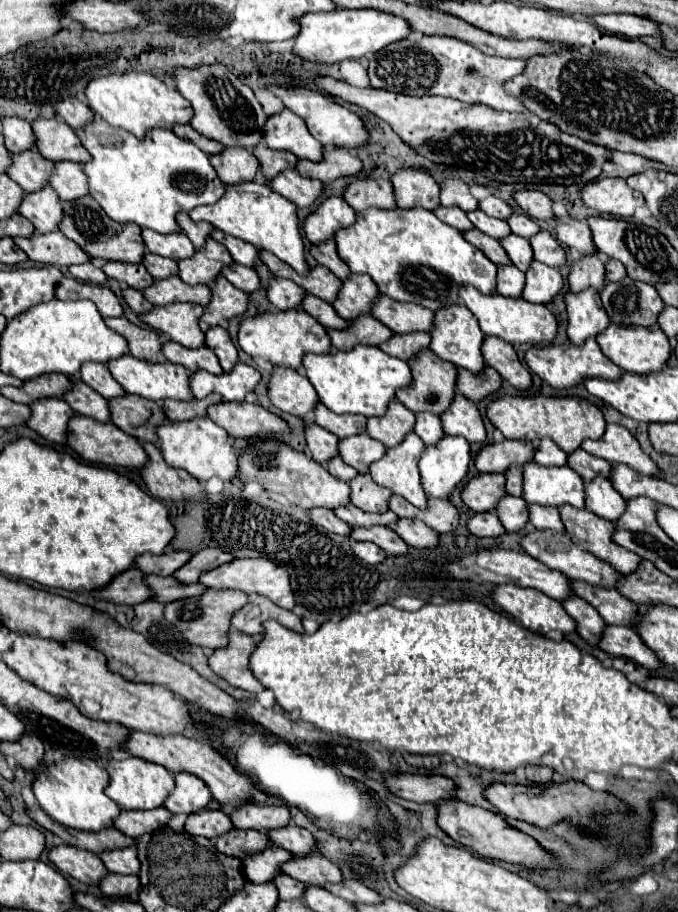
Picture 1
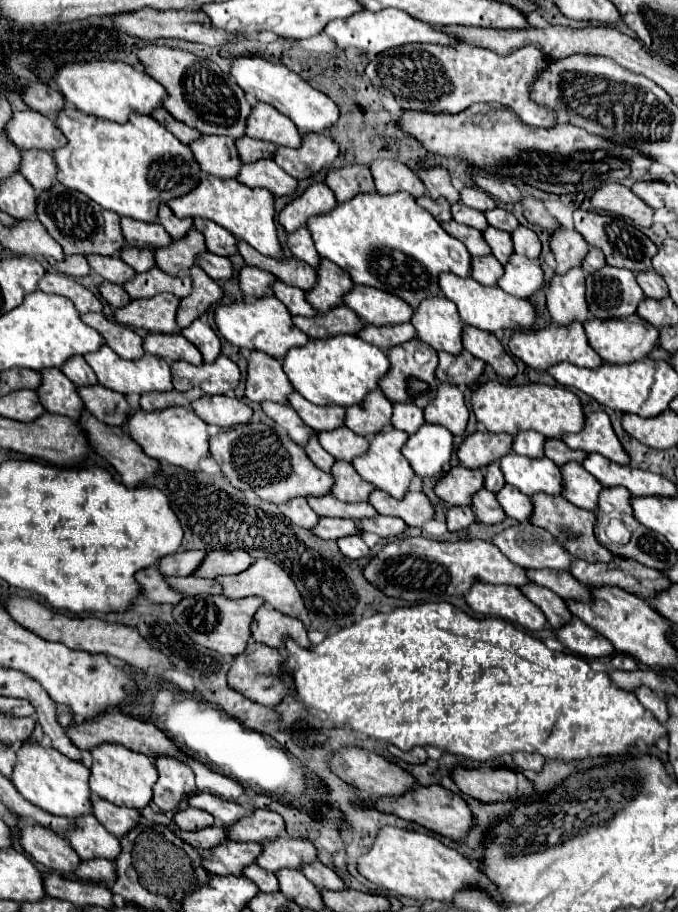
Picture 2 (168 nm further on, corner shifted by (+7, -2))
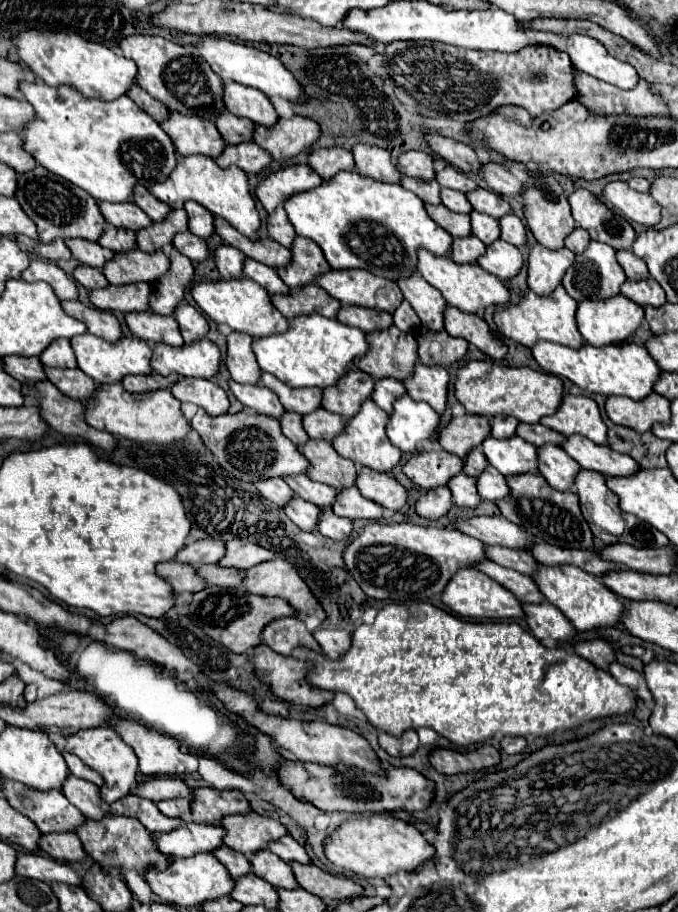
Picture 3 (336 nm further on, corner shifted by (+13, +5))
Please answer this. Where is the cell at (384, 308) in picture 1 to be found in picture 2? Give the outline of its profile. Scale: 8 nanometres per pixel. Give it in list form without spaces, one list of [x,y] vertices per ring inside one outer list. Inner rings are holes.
[[[355,285],[353,291],[345,295],[345,305],[365,323],[379,327],[409,323],[413,317],[413,309],[405,301],[367,285]]]

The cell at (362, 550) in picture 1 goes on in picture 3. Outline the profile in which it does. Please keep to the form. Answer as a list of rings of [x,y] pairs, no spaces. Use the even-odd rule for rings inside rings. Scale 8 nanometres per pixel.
[[[321,508],[317,528],[319,528],[319,532],[323,532],[323,536],[333,538],[333,540],[349,538],[351,532],[353,532],[353,524],[351,524],[351,520],[341,518],[341,516],[335,516],[329,508]]]

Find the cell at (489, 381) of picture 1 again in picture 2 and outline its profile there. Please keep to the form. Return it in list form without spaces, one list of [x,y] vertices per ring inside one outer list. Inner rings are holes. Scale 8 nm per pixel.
[[[463,349],[459,355],[449,355],[441,351],[439,367],[435,373],[441,383],[453,383],[459,387],[459,385],[475,383],[483,375],[483,369],[485,369],[485,363]]]

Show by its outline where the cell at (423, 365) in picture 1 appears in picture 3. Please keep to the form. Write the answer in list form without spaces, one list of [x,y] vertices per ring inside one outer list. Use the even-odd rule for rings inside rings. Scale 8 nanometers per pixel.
[[[395,324],[379,332],[369,332],[367,342],[371,348],[367,356],[355,360],[355,368],[367,372],[373,378],[405,380],[413,374],[417,362],[417,340],[411,332],[401,332]]]

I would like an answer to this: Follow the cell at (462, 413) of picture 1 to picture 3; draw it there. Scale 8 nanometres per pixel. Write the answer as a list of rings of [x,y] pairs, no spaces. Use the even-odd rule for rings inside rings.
[[[417,362],[413,376],[403,380],[403,386],[413,400],[423,400],[437,414],[443,414],[447,404],[447,382],[449,382],[449,374],[445,368],[425,366]]]

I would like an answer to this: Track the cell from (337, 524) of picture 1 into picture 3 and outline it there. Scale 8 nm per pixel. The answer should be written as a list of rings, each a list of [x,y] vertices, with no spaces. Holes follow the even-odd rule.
[[[283,478],[259,480],[259,482],[255,482],[255,486],[257,486],[257,490],[259,490],[267,500],[271,500],[271,502],[277,504],[277,506],[285,506],[285,504],[291,500],[291,496],[293,496],[293,490],[285,484]]]

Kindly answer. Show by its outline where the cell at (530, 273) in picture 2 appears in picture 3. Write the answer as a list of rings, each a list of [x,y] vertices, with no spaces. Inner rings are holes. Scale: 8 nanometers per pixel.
[[[499,238],[487,246],[487,252],[477,260],[477,264],[487,272],[495,274],[497,278],[507,280],[521,270],[523,256],[513,244]]]

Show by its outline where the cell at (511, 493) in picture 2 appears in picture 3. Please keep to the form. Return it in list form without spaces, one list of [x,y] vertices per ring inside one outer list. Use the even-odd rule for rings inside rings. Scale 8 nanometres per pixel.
[[[487,466],[487,468],[477,476],[475,486],[477,486],[479,496],[481,496],[483,500],[491,500],[491,502],[495,502],[495,500],[499,500],[499,498],[505,498],[505,496],[509,494],[509,486],[507,486],[507,482],[505,482],[505,476],[503,476],[499,470],[491,468],[491,466]]]

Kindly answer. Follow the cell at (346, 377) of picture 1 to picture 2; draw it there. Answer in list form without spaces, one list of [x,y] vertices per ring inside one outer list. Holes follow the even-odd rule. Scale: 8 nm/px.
[[[337,335],[325,341],[309,339],[307,345],[289,349],[281,365],[295,391],[299,391],[307,401],[323,407],[339,405],[345,409],[363,403],[365,395],[377,389],[379,381],[389,371],[387,355],[357,335]]]

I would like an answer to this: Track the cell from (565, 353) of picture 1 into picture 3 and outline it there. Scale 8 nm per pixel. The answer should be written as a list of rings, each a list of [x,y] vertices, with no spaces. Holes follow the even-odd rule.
[[[559,286],[549,296],[539,296],[531,290],[527,290],[527,294],[521,298],[519,304],[511,304],[511,306],[495,310],[493,320],[497,324],[499,334],[503,334],[505,338],[511,338],[527,348],[533,346],[537,340],[549,340],[549,342],[557,342],[563,346],[567,344],[571,348],[581,348],[583,338],[575,324],[575,310],[577,310],[577,302],[565,292],[563,286]]]

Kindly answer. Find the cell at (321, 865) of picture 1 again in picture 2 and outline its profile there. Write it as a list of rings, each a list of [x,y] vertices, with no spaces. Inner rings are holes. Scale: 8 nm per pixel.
[[[289,835],[263,845],[263,853],[257,857],[257,865],[267,871],[301,869],[305,863],[317,861],[317,849],[305,839],[293,839]]]

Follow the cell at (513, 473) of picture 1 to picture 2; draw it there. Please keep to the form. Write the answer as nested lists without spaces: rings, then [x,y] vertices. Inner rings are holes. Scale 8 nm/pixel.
[[[491,463],[485,473],[485,489],[497,493],[501,491],[503,485],[505,485],[505,477],[503,477],[503,471],[499,469],[499,463]]]

